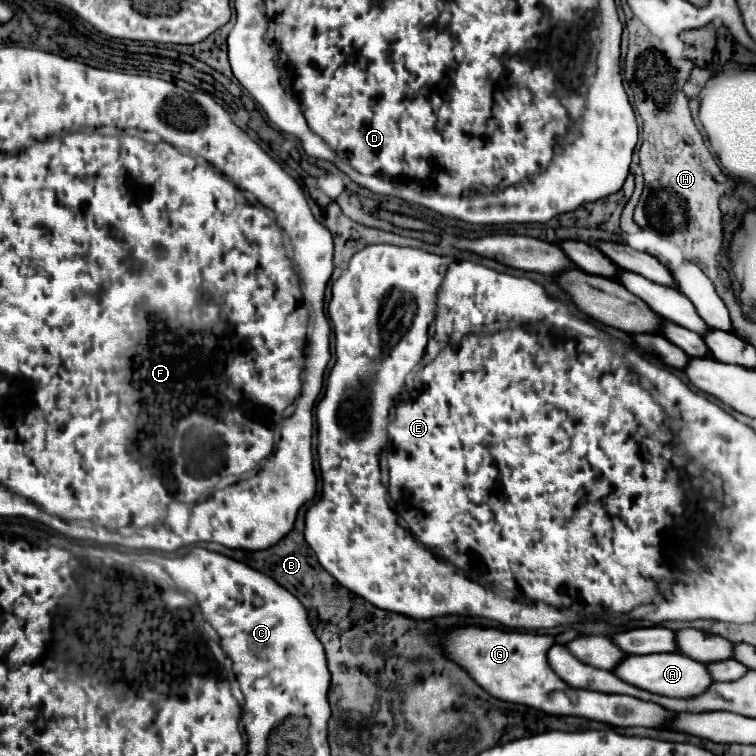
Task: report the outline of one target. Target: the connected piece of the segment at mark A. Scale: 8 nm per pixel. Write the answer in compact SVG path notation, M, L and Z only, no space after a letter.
M648 654L648 656L626 656L618 668L614 670L616 676L620 676L624 682L644 688L654 694L670 696L670 698L690 698L690 696L700 696L714 684L714 678L710 672L706 672L706 664L696 662L684 654Z

